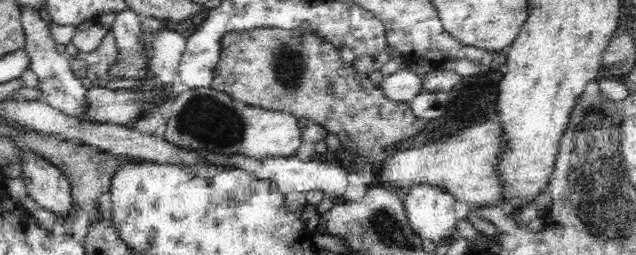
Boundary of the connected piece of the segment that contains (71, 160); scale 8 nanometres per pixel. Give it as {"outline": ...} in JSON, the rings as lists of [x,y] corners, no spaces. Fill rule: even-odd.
{"outline":[[[31,132],[21,134],[23,147],[29,147],[45,157],[51,164],[56,165],[61,172],[68,178],[71,187],[71,211],[73,213],[83,210],[87,212],[89,226],[101,222],[102,217],[99,213],[99,198],[108,191],[109,178],[115,168],[115,157],[106,156],[101,149],[90,145],[77,146],[68,141],[59,140],[55,136],[49,136],[48,139],[41,139],[39,134]]]}

